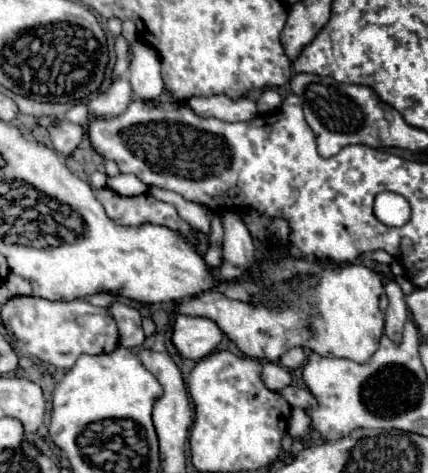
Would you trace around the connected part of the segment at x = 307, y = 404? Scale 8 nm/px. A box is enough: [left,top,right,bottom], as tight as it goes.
[280,386,316,408]

